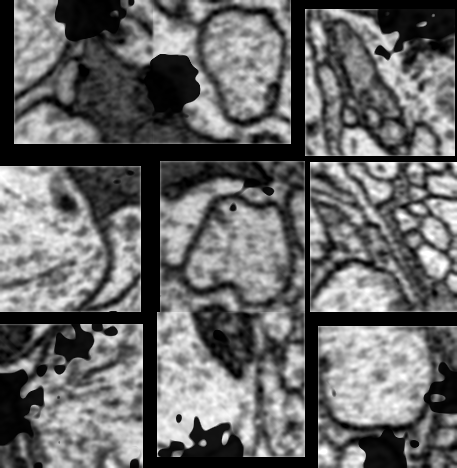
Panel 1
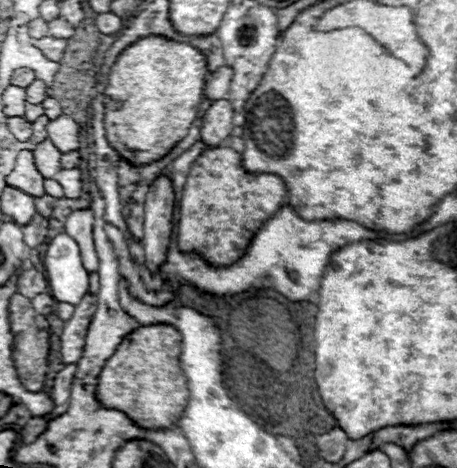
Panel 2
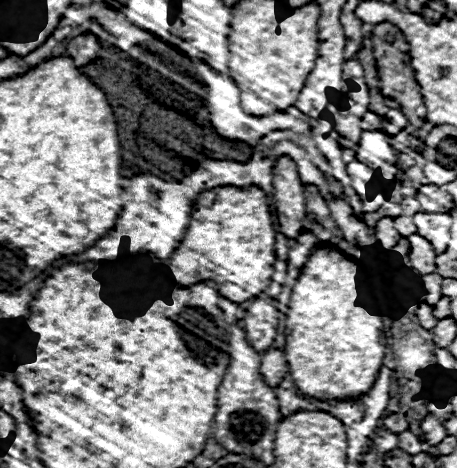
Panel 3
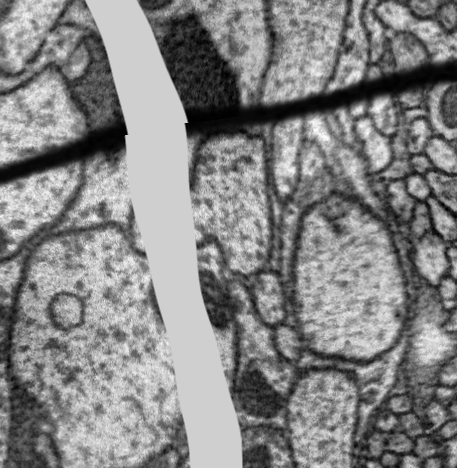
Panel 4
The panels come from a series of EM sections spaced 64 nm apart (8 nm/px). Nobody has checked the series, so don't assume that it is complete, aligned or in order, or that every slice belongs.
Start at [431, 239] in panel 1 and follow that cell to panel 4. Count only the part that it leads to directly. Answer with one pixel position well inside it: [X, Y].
[445, 224]

